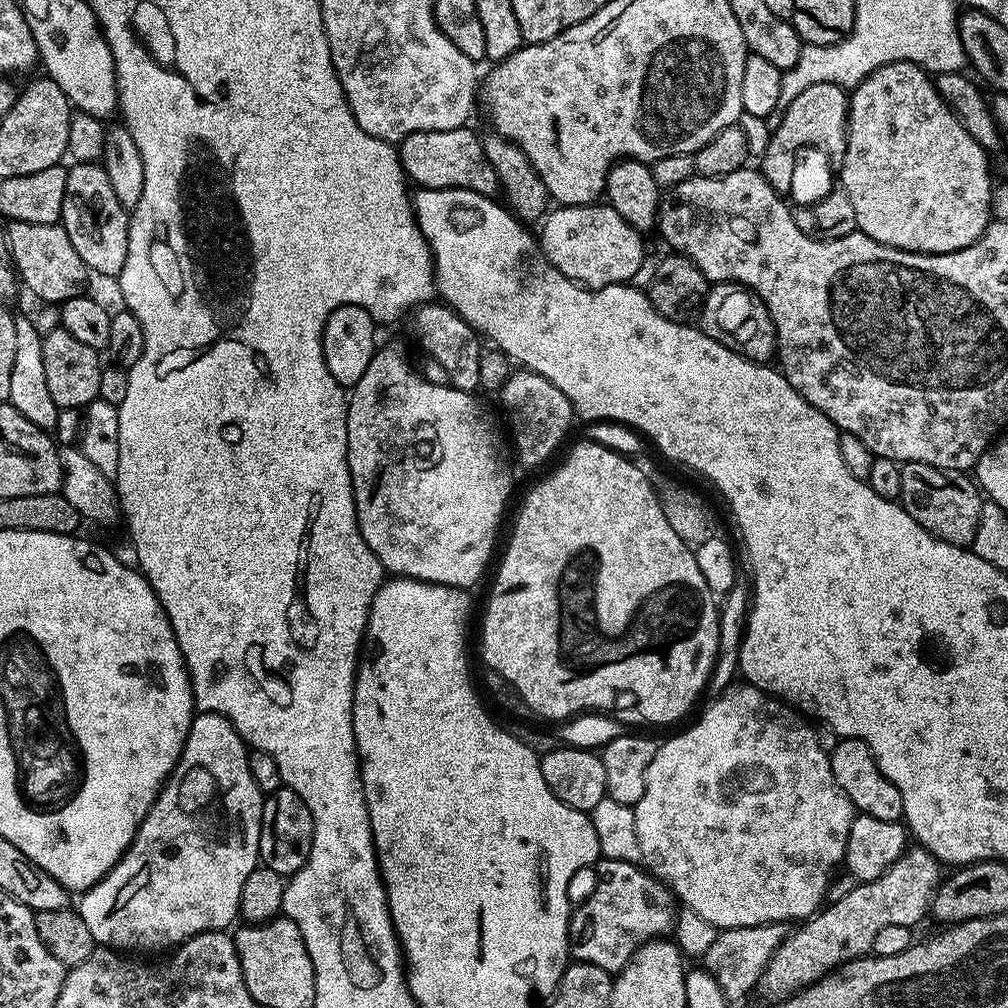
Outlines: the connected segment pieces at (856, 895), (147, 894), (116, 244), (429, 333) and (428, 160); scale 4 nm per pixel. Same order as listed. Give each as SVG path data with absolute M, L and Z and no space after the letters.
M919 846L909 847L900 855L898 862L894 862L894 866L890 866L890 870L882 874L882 878L857 883L852 886L856 888L842 893L832 905L829 903L821 907L799 926L793 927L788 937L782 942L782 946L774 950L774 958L770 958L760 978L759 991L764 991L768 996L776 996L775 998L787 998L825 977L831 970L846 965L851 960L869 955L874 946L874 938L885 926L906 926L907 928L916 926L923 916L929 915L934 894L942 883L940 871L942 871L942 865L935 856L931 856L928 851Z
M200 712L193 715L190 734L184 743L182 754L178 758L174 770L164 781L158 798L154 802L154 806L146 814L142 826L138 826L132 844L124 851L122 859L94 887L88 889L79 897L78 911L80 917L82 922L86 922L86 927L90 930L93 941L97 945L119 950L124 954L160 952L163 948L172 950L179 945L186 944L189 938L203 932L218 932L233 927L232 919L237 919L240 911L242 886L246 886L246 878L250 878L250 874L258 867L258 861L260 860L260 831L262 830L262 810L264 809L265 793L260 791L258 782L254 782L254 774L250 774L249 751L248 745L240 737L238 730L234 730L234 726L225 716L220 716L217 712Z
M75 163L69 167L61 223L91 273L119 277L128 253L129 219L127 209L115 197L101 165Z
M425 302L411 313L410 319L416 327L416 336L420 339L420 344L424 347L422 350L424 356L434 358L434 362L439 362L446 369L448 383L458 391L475 393L479 389L479 378L481 377L481 353L482 337L458 315L455 310L448 307L443 302Z
M465 126L454 130L426 130L400 141L398 151L405 177L420 188L465 188L495 197L500 192L500 179L486 158L483 139L470 129Z

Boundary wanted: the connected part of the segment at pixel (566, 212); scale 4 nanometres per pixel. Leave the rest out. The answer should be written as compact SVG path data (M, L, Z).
M607 202L553 207L545 215L542 227L538 243L544 257L566 278L593 290L631 282L646 255L645 237Z

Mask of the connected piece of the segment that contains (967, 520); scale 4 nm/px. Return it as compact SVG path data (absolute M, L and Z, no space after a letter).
M917 460L901 463L900 472L901 492L898 503L910 514L910 518L914 518L914 522L922 525L937 540L945 540L947 544L971 546L974 542L974 534L978 534L978 518L982 514L984 505L981 489L975 479L963 472L947 472L941 468L926 466Z

